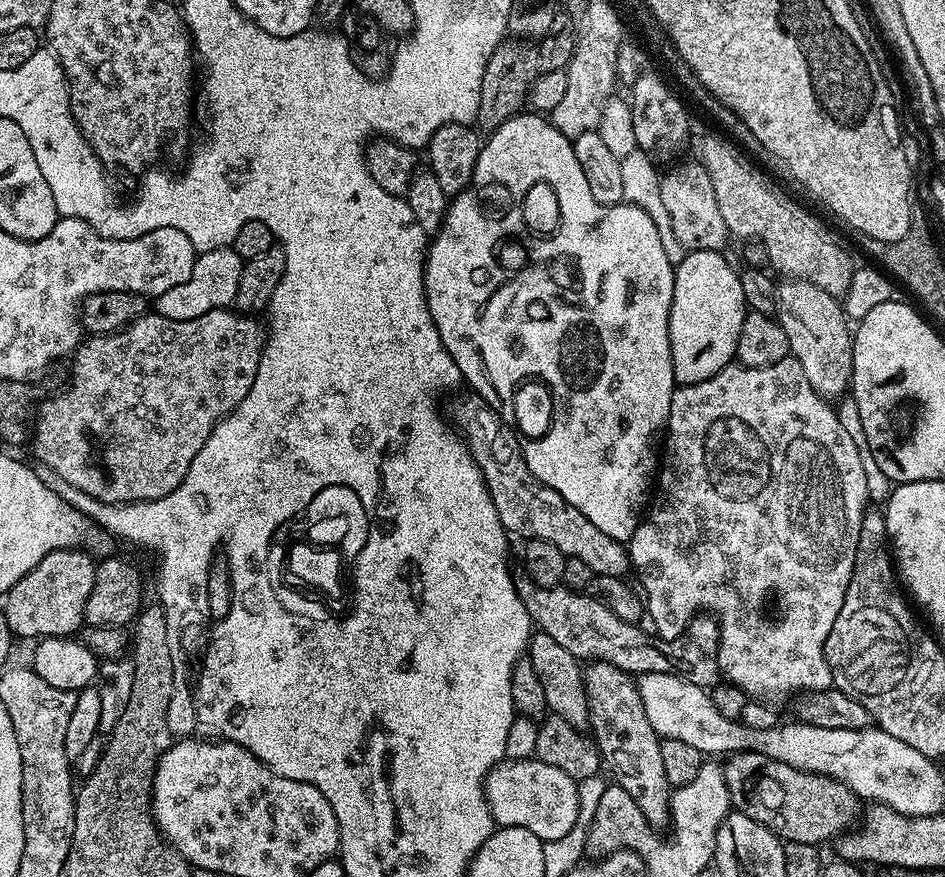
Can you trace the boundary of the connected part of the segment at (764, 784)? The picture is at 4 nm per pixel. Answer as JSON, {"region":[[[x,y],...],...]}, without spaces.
{"region":[[[757,752],[732,754],[727,760],[723,769],[731,807],[769,828],[781,841],[824,846],[827,840],[845,835],[855,825],[852,823],[861,819],[861,801],[834,778],[803,772]]]}

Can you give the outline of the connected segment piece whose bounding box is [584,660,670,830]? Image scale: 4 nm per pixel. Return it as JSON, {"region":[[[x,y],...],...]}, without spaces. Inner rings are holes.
{"region":[[[597,660],[584,668],[584,689],[588,699],[590,732],[596,747],[600,749],[603,767],[609,768],[613,778],[616,779],[613,781],[622,790],[626,790],[630,798],[634,798],[646,822],[657,830],[663,829],[663,824],[665,827],[670,820],[670,785],[666,778],[666,770],[662,766],[661,737],[656,735],[654,726],[650,726],[650,718],[646,718],[646,710],[642,710],[642,698],[637,681],[629,673],[618,670],[618,666],[610,666],[606,662]]]}

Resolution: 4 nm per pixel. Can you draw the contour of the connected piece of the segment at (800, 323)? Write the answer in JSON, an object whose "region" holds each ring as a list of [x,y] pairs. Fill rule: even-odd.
{"region":[[[785,279],[776,286],[774,316],[779,320],[782,330],[786,330],[788,351],[802,366],[806,382],[810,382],[810,386],[814,386],[814,390],[829,402],[843,397],[852,383],[854,332],[846,319],[841,301],[805,280]]]}

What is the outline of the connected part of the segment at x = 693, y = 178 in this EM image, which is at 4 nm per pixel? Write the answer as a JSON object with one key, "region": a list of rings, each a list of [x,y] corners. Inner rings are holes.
{"region":[[[694,162],[680,164],[661,175],[662,202],[666,202],[666,210],[670,213],[670,226],[681,249],[718,252],[730,240],[730,233],[726,222],[722,222],[722,210],[718,208],[718,198],[714,198],[714,182],[710,182],[709,172],[705,170],[703,163]]]}

